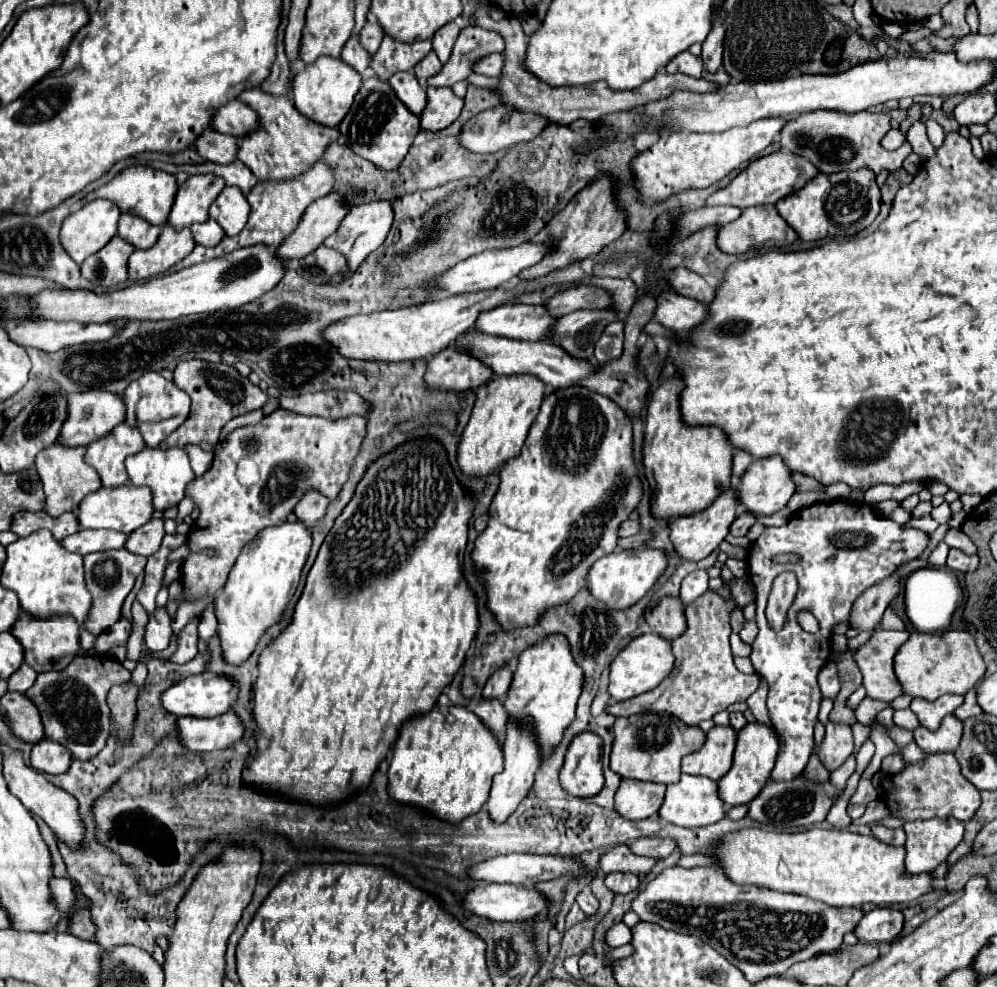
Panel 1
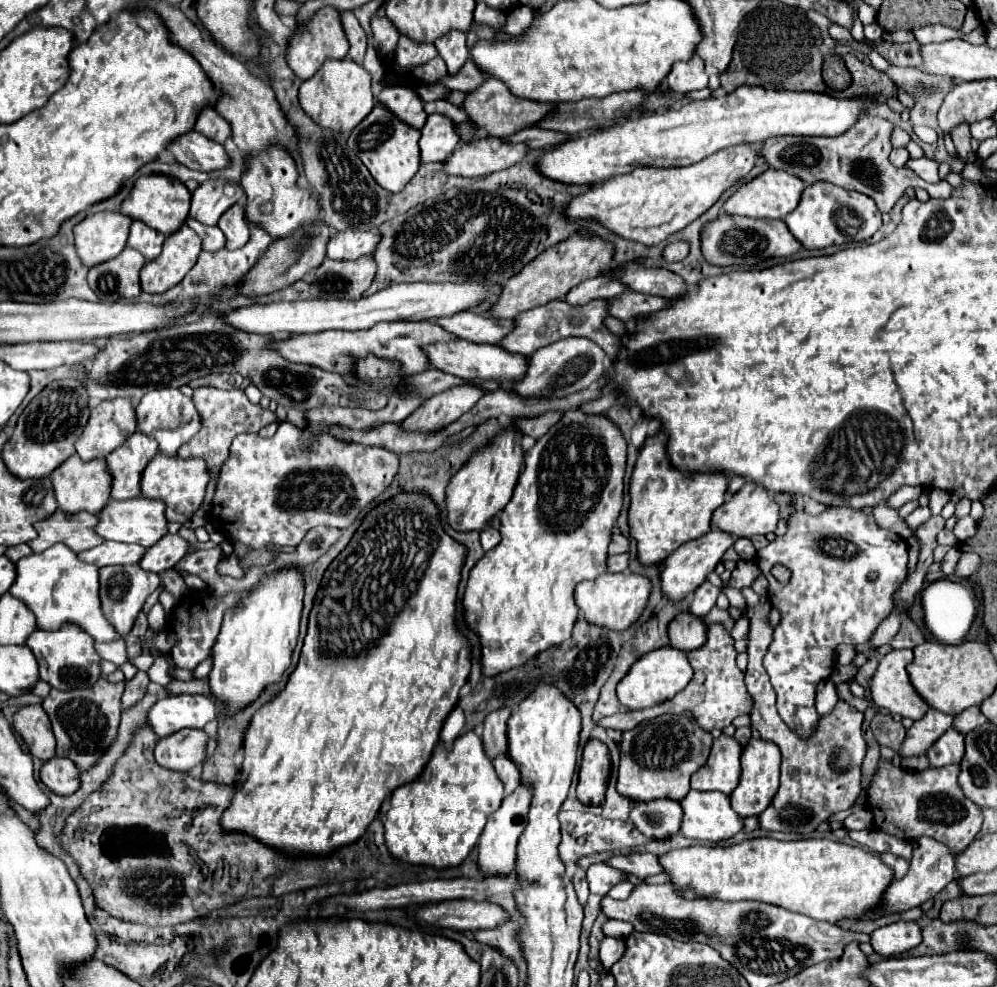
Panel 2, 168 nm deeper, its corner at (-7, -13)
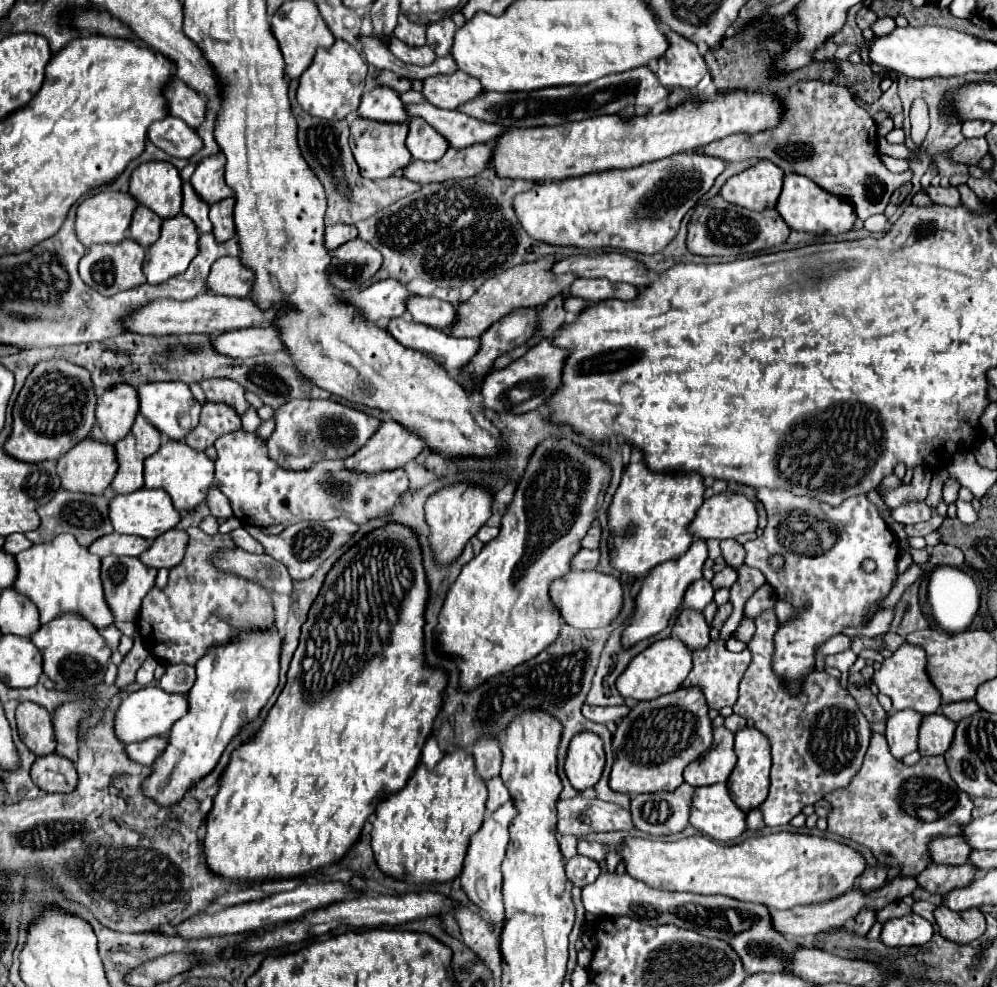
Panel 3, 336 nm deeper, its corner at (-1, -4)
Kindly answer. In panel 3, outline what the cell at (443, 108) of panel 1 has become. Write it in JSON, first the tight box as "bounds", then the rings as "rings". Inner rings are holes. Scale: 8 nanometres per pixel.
{"bounds":[407,118,449,162],"rings":[[[413,118],[409,122],[407,148],[415,160],[437,162],[447,152],[449,142],[433,126],[427,126],[427,122],[423,122],[421,118]]]}

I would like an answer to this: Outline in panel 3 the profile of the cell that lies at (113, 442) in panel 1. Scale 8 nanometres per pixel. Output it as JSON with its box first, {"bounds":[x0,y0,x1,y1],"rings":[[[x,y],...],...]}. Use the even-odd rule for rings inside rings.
{"bounds":[111,414,161,494],"rings":[[[139,414],[131,432],[115,444],[119,460],[117,476],[111,482],[115,494],[131,494],[143,488],[143,462],[155,454],[159,446],[161,432]]]}

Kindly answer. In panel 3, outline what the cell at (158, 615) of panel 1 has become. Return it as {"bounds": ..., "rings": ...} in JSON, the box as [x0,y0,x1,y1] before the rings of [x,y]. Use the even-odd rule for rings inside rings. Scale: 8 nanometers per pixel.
{"bounds":[136,656,158,687],"rings":[[[149,656],[136,673],[136,682],[142,687],[150,685],[154,680],[155,669],[158,660],[154,656]]]}

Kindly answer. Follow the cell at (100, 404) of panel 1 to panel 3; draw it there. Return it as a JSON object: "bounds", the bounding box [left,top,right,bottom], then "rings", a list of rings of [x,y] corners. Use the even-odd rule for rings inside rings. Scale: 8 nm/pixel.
{"bounds":[89,384,137,444],"rings":[[[127,384],[113,386],[97,398],[97,424],[89,436],[107,444],[115,444],[131,430],[137,412],[137,390]]]}

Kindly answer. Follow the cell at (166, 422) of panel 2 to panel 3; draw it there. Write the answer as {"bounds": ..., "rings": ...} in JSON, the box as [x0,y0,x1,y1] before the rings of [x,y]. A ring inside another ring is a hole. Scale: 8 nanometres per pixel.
{"bounds":[137,382,201,440],"rings":[[[153,382],[147,386],[139,386],[137,392],[139,392],[141,414],[167,438],[183,440],[199,424],[201,404],[193,398],[187,384],[183,384],[183,382]]]}

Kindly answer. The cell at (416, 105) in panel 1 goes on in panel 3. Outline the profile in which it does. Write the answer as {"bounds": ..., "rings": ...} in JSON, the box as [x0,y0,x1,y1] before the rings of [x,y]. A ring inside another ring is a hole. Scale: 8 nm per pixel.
{"bounds":[357,86,407,122],"rings":[[[383,86],[371,88],[363,94],[357,116],[375,122],[407,122],[407,114],[403,114],[403,102],[399,100],[399,94]]]}

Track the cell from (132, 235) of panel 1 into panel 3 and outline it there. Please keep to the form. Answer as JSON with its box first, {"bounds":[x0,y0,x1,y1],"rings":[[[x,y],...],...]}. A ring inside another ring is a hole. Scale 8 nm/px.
{"bounds":[129,204,161,248],"rings":[[[139,204],[133,214],[129,236],[143,248],[149,248],[159,238],[159,232],[161,232],[161,218],[149,208]]]}

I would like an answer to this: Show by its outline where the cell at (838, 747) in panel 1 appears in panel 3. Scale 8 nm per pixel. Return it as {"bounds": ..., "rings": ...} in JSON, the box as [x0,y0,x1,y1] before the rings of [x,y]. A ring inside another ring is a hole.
{"bounds":[733,610,873,828],"rings":[[[765,610],[755,618],[755,626],[755,636],[747,644],[753,660],[741,680],[739,700],[733,706],[733,712],[743,718],[753,718],[755,728],[769,738],[773,756],[771,790],[759,810],[765,816],[765,824],[777,828],[789,824],[803,806],[815,804],[823,798],[823,794],[851,782],[863,764],[873,730],[857,702],[841,686],[841,680],[827,672],[809,672],[803,678],[799,694],[789,694],[783,688],[781,678],[771,668],[771,656],[775,650],[773,632],[779,630],[775,612]]]}

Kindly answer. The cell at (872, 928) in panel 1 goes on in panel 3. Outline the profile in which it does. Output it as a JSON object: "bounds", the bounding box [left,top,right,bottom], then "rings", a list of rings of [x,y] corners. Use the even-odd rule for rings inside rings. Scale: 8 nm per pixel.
{"bounds":[881,914,933,946],"rings":[[[919,914],[887,920],[881,932],[881,940],[887,946],[923,946],[933,938],[933,924]]]}

